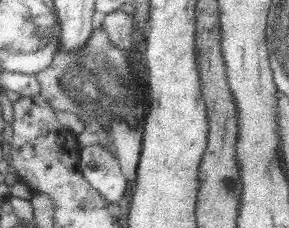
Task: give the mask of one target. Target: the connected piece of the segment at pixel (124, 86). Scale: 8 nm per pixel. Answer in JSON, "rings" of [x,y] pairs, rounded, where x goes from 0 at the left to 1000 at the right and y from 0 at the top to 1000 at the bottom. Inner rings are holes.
{"rings":[[[339,114],[322,123],[304,175],[266,224],[201,206],[173,289],[121,325],[135,360],[135,417],[190,491],[263,500],[291,535],[291,570],[329,588],[339,632],[374,654],[381,636],[360,570],[381,570],[381,526],[401,526],[394,500],[415,500],[415,518],[429,518],[429,535],[443,535],[460,566],[484,561],[502,513],[491,377],[478,377],[478,360],[450,333],[450,272],[439,263],[439,219],[384,189],[367,136]]]}

